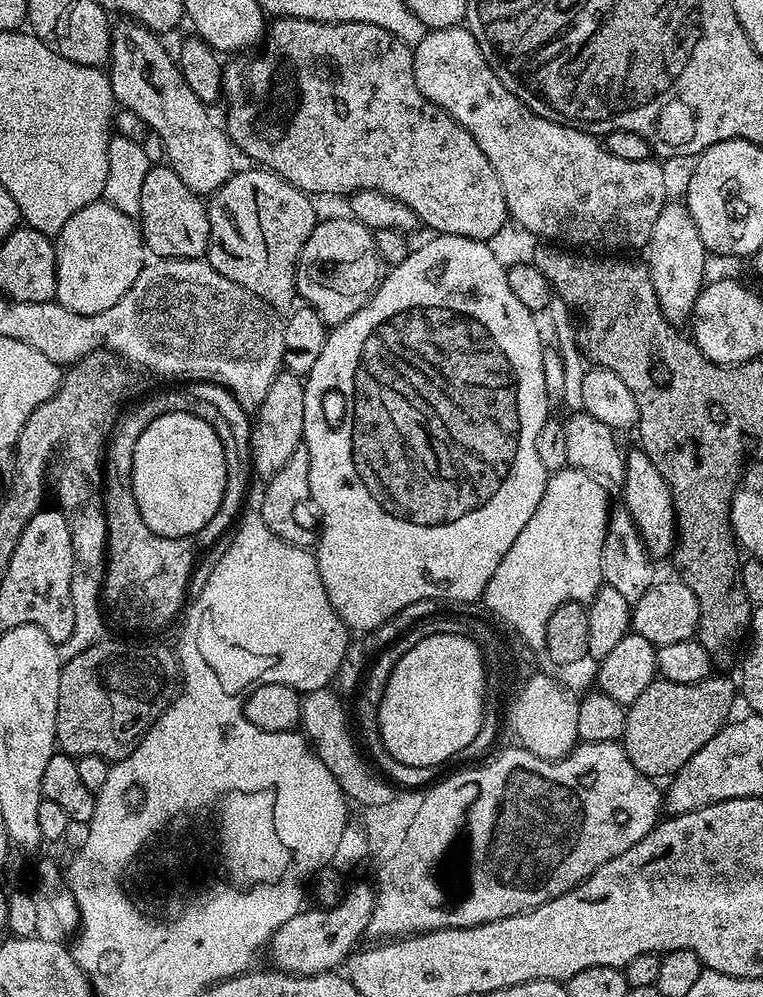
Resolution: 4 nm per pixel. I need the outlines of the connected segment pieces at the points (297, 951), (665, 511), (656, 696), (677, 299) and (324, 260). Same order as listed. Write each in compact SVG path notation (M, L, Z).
M356 884L353 888L351 885L344 893L344 901L338 906L312 906L309 912L308 909L302 910L297 916L287 920L270 941L273 960L271 963L277 969L294 975L316 976L320 972L339 969L353 949L361 943L360 935L363 937L367 933L370 914L376 901L375 887L368 884Z
M634 448L625 455L623 480L622 496L626 502L624 508L638 530L645 553L653 559L662 558L667 553L669 555L675 547L676 536L676 511L673 510L673 498L668 483L658 473L643 449Z
M712 674L696 684L682 685L680 682L657 678L650 686L646 686L646 690L642 690L642 694L638 694L638 698L634 698L632 704L627 705L623 750L643 776L671 777L679 772L683 764L690 762L690 758L694 758L694 754L698 754L698 750L702 750L702 746L706 746L706 742L710 742L710 738L718 734L718 730L729 723L735 700L738 700L738 684L735 679L727 680L724 676Z
M665 203L662 214L658 214L658 222L654 222L654 230L650 230L650 238L642 249L643 259L648 265L650 282L656 291L656 302L664 319L673 326L687 325L700 289L706 283L704 277L704 256L706 249L683 203Z
M345 218L345 220L321 219L319 223L317 223L316 228L310 234L310 238L306 238L306 242L302 246L300 257L296 263L296 295L305 305L307 305L307 307L313 308L324 320L325 324L335 326L349 320L353 314L356 313L357 310L359 310L361 306L376 292L376 288L379 286L382 279L382 271L380 272L380 268L382 269L382 261L378 254L378 250L376 249L376 238L371 228L362 226L356 220L351 218Z

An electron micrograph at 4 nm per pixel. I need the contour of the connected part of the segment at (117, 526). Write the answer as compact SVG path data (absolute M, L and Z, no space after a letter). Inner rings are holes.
M172 389L159 393L154 400L144 403L139 409L127 409L113 431L104 464L105 496L102 509L105 516L107 553L104 561L106 572L102 575L101 605L107 621L126 631L123 632L126 634L156 632L175 618L184 598L187 599L190 577L198 560L194 543L202 546L201 549L208 549L233 527L238 518L224 516L224 512L217 511L210 522L196 533L194 541L156 535L146 526L132 490L134 446L150 422L148 416L154 420L168 412L168 400L172 400L172 404L180 404L180 400L184 400L181 412L196 416L192 400L188 400L188 396L176 396ZM128 440L132 440L132 444L128 444Z

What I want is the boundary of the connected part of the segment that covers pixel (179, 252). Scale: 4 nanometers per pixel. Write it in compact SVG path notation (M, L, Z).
M152 166L142 185L140 213L138 215L140 232L147 251L161 260L198 260L207 253L210 238L210 222L205 201L178 178L175 170L167 166Z

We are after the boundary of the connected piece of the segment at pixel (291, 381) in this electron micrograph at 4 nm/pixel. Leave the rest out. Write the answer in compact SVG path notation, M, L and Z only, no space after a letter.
M284 370L274 378L270 391L260 403L256 416L256 429L250 435L252 467L257 477L271 478L302 446L304 438L304 380Z

